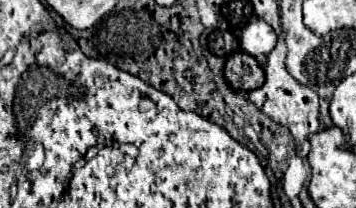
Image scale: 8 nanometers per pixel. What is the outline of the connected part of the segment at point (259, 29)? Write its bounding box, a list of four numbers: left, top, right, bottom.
[241,16,277,58]

